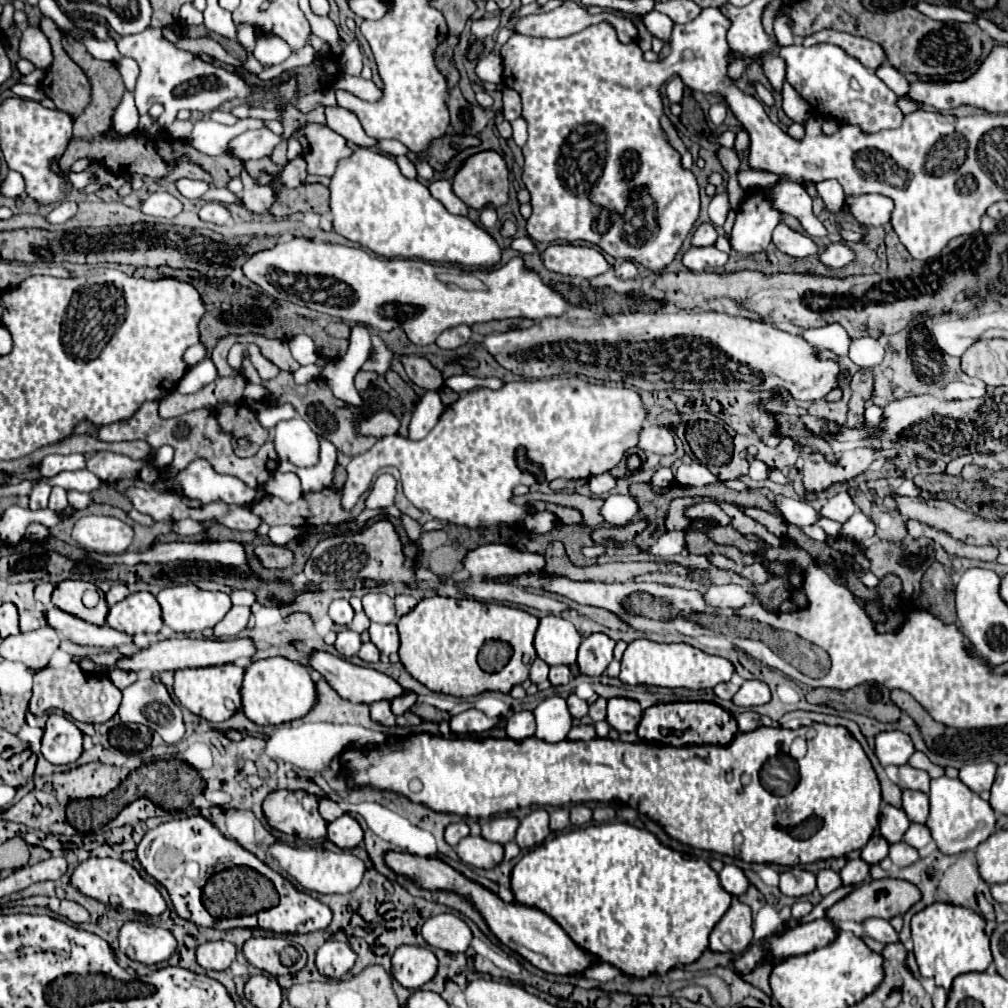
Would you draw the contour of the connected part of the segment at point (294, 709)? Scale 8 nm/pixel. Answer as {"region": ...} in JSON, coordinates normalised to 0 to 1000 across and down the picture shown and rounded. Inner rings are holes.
{"region":[[[281,651],[263,653],[247,659],[243,667],[239,690],[241,690],[241,702],[245,712],[257,720],[297,714],[299,710],[305,710],[314,700],[313,677],[309,675],[305,663]]]}

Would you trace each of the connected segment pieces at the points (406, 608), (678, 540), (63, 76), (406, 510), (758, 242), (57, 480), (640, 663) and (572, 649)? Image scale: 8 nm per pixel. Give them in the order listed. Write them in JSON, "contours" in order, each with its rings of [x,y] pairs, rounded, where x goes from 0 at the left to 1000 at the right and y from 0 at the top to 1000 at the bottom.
{"contours":[[[[392,591],[392,605],[394,605],[394,611],[402,611],[404,607],[408,607],[412,603],[414,595],[410,591]]],[[[662,528],[648,542],[642,544],[642,550],[648,552],[670,552],[678,548],[678,528]]],[[[49,18],[41,20],[41,30],[45,32],[53,48],[53,63],[47,67],[47,75],[41,81],[41,89],[47,97],[55,101],[57,109],[74,117],[88,103],[88,79],[82,73],[82,69],[63,50],[61,32]]],[[[398,478],[394,480],[394,490],[392,490],[392,502],[398,506],[398,510],[404,510],[408,512],[410,516],[416,516],[418,514],[418,506],[414,506],[402,492],[400,492],[400,486],[398,486]]],[[[755,188],[739,192],[727,230],[723,233],[725,246],[737,252],[751,252],[765,242],[765,230],[775,220],[775,210],[767,208]]],[[[84,464],[74,466],[74,468],[61,468],[55,474],[43,474],[43,476],[49,478],[51,482],[61,482],[64,486],[76,486],[76,488],[84,488],[84,490],[96,486],[98,480],[100,480],[100,476]]],[[[630,635],[622,641],[616,653],[614,675],[618,679],[642,679],[660,683],[686,683],[699,685],[709,683],[713,677],[723,677],[727,671],[727,659],[715,651],[703,651],[684,639],[654,639],[646,635]]],[[[549,609],[535,615],[529,641],[531,641],[533,653],[541,655],[545,661],[570,659],[574,639],[576,639],[576,631],[570,625],[568,617]]]]}

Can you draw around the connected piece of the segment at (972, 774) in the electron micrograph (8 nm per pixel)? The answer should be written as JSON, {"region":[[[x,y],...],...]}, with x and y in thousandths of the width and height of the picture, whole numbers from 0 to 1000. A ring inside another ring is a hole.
{"region":[[[985,756],[959,758],[951,764],[951,774],[965,786],[975,786],[975,784],[983,782],[983,778],[987,774],[987,764],[989,764],[989,760]]]}

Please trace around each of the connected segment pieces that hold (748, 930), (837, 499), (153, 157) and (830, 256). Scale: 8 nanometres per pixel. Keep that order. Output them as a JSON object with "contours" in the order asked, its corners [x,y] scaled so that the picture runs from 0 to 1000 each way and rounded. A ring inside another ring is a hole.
{"contours":[[[[727,891],[723,903],[711,915],[703,929],[703,942],[707,944],[733,944],[747,935],[745,901]]],[[[832,488],[826,494],[820,496],[820,500],[814,504],[814,512],[824,514],[828,518],[838,518],[842,516],[852,504],[848,502],[848,498],[844,496],[844,492],[840,488]]],[[[134,133],[134,135],[130,135],[130,137],[126,137],[126,139],[120,139],[120,141],[112,141],[112,139],[106,139],[106,137],[102,137],[102,135],[92,137],[92,139],[70,137],[68,147],[63,151],[63,155],[61,155],[61,159],[59,159],[59,167],[61,167],[63,171],[66,171],[68,165],[70,165],[76,157],[84,157],[84,155],[86,155],[86,157],[94,157],[94,159],[100,161],[108,171],[112,171],[112,173],[116,173],[116,175],[122,175],[122,171],[126,171],[126,173],[142,173],[142,175],[146,175],[146,177],[150,177],[150,179],[162,179],[162,181],[166,181],[166,183],[170,183],[170,181],[174,181],[174,179],[178,179],[178,177],[189,177],[189,179],[209,181],[209,175],[207,175],[203,169],[199,169],[197,165],[189,163],[184,155],[178,157],[176,165],[168,165],[168,163],[156,153],[156,149],[154,149],[154,145],[150,143],[150,139],[144,137],[144,135],[140,135],[140,133]]],[[[824,240],[811,252],[811,258],[822,268],[834,268],[848,258],[848,250],[834,240]]]]}

